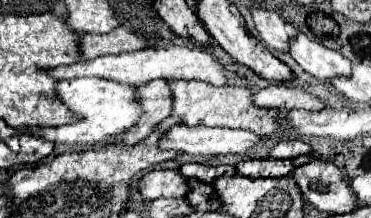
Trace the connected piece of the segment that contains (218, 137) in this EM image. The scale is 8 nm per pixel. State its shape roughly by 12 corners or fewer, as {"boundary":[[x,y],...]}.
{"boundary":[[174,126],[160,148],[184,154],[244,154],[250,130]]}

